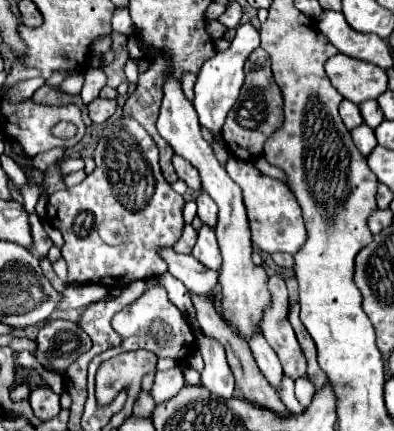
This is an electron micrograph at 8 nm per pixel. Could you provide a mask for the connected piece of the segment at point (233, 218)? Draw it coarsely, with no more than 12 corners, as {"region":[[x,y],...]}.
{"region":[[166,72],[160,136],[218,204],[222,318],[244,338],[270,306],[238,184]]}

